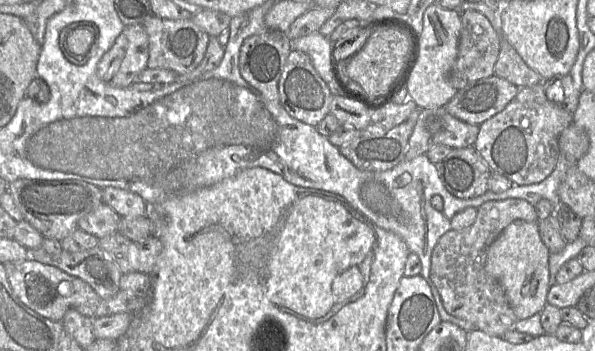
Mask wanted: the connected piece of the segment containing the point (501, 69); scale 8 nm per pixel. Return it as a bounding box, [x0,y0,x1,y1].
[494,26,543,88]

